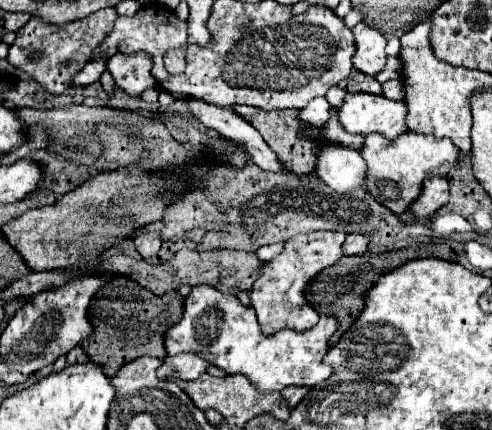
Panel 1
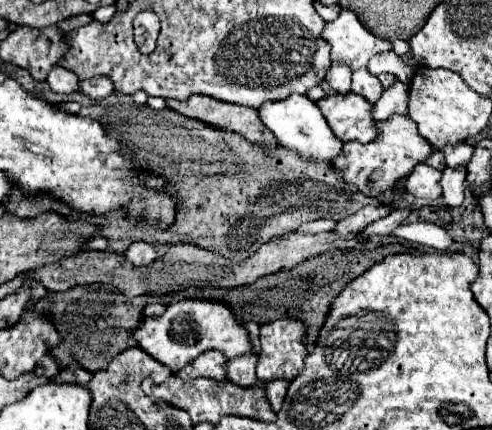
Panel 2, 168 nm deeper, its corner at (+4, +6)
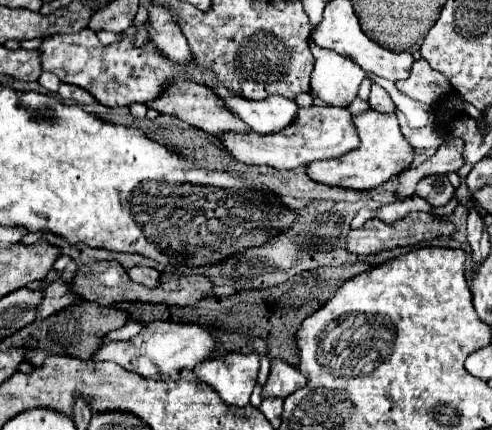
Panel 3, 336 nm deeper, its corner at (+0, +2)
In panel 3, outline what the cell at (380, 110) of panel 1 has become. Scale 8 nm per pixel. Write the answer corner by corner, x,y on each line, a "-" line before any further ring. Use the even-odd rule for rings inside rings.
312,105
308,109
298,109
294,121
276,133
260,135
260,133
220,133
216,135
224,149
238,161
246,165
268,165
274,169
294,169
300,165
308,165
320,159
334,159
342,153
356,149
360,139
356,137
356,129
352,125
352,115
344,107
330,107
330,105

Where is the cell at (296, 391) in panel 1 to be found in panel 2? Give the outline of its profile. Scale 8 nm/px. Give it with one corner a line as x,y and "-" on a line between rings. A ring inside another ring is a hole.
276,379
276,381
270,381
268,383
268,399
272,399
272,409
278,413
280,407
282,407
282,401
286,397
286,391
288,391
288,385
290,381
286,379

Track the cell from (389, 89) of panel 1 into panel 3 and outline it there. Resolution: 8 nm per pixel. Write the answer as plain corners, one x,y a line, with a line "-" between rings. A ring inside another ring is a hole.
424,59
414,61
410,77
406,81
398,81
396,87
400,93
426,105
434,105
440,97
448,95
454,89
452,83
442,73
432,71

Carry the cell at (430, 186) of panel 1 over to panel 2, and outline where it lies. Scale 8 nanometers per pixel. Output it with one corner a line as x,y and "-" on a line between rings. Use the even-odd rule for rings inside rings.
420,163
412,171
412,175
406,179
406,191
418,199
436,201
442,195
440,179
442,179
442,171
430,167
426,163

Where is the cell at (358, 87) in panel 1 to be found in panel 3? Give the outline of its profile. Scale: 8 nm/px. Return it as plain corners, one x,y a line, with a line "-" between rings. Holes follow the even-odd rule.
372,83
372,93
370,93
370,99
368,99
370,107
374,111
380,111
380,113
396,113
396,107
388,95
386,89
382,89
380,85

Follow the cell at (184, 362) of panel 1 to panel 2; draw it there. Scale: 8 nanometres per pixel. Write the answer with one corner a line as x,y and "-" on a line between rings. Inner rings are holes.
208,351
208,353
202,353
200,357
196,357
194,361
190,361
188,365
184,365
182,369
178,369
174,375
178,379
194,379
194,377
212,377
216,381
224,381
226,379
226,371
224,371
224,365
226,365
226,357
222,357
222,353
216,353
216,351

